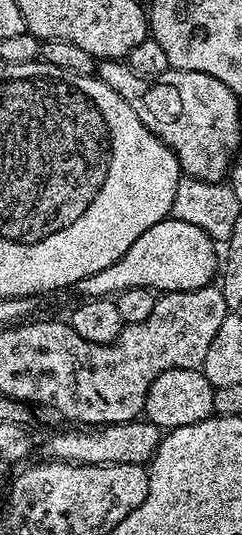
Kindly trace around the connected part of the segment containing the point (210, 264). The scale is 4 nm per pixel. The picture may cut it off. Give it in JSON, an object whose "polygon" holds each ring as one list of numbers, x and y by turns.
{"polygon":[[165,218,160,221,158,229,141,234,135,240,134,246,118,262,88,277,90,293,104,298,109,294,118,294,127,287,150,287,160,292,185,292,188,289,205,288,213,281,211,279,215,272,217,275,220,266,214,247,216,246,212,238,200,227,181,220]]}

